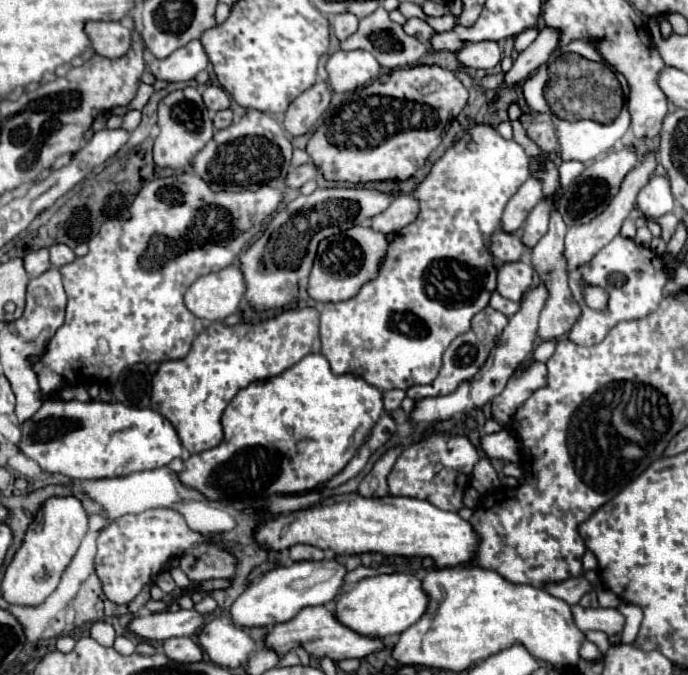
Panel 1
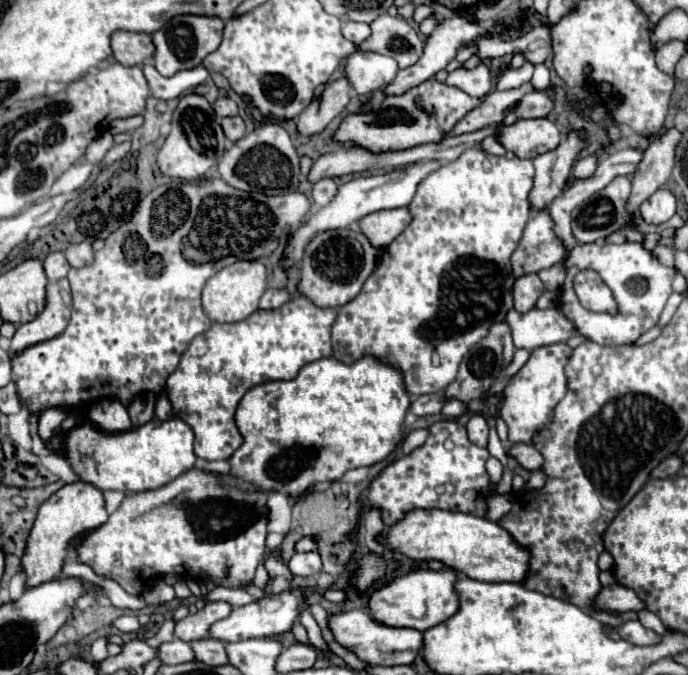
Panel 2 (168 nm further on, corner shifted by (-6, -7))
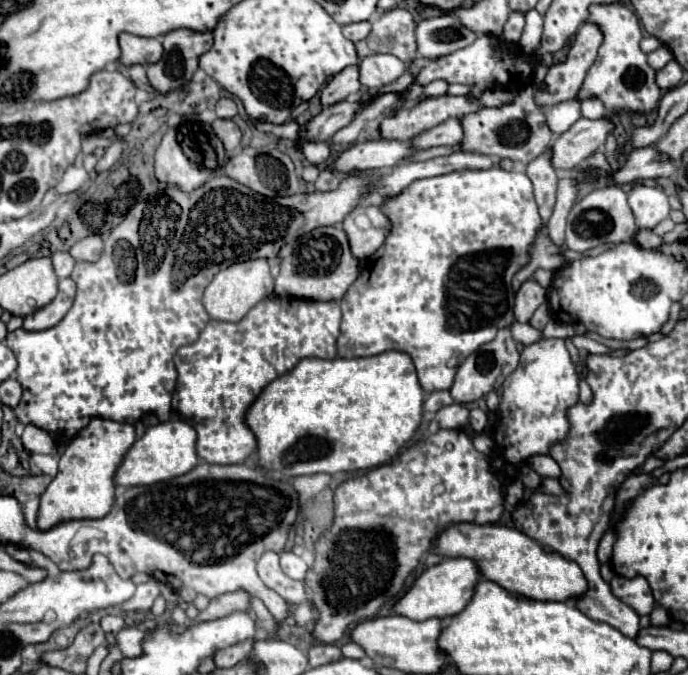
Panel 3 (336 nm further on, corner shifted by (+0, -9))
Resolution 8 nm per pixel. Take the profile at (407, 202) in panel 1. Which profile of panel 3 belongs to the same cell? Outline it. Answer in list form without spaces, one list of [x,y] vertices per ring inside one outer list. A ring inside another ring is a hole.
[[[357,206],[343,220],[343,230],[349,236],[353,256],[365,260],[383,246],[389,236],[391,222],[379,206]]]

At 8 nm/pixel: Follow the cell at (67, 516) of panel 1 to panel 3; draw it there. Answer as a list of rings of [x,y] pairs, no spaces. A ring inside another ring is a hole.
[[[93,418],[85,430],[81,430],[63,450],[59,460],[59,474],[51,480],[41,496],[37,512],[37,530],[51,530],[53,526],[67,520],[81,518],[103,518],[113,506],[115,492],[115,470],[123,460],[123,454],[135,442],[135,428],[115,420]]]

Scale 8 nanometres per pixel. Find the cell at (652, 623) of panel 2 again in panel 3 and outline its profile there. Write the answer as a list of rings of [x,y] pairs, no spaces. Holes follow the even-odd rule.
[[[655,606],[653,612],[649,614],[649,618],[651,618],[651,624],[653,624],[653,626],[667,626],[669,620],[671,620],[669,614],[667,614],[667,610],[661,608],[661,606]]]

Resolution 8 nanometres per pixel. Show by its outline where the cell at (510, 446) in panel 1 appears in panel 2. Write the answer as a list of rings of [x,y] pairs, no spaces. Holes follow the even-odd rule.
[[[515,444],[515,446],[511,446],[509,452],[511,452],[511,456],[515,456],[517,462],[519,462],[523,468],[527,468],[527,470],[539,470],[541,464],[543,464],[541,452],[539,452],[535,446],[531,446],[531,444]]]

